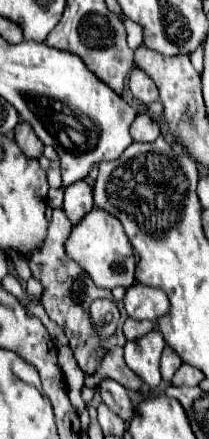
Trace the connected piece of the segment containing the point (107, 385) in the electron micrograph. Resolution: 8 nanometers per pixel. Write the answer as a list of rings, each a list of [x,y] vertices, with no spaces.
[[[106,378],[98,384],[98,394],[102,398],[102,402],[116,414],[120,414],[120,418],[124,418],[126,422],[132,418],[134,414],[134,404],[128,398],[128,392],[122,384],[118,384],[112,378]]]

